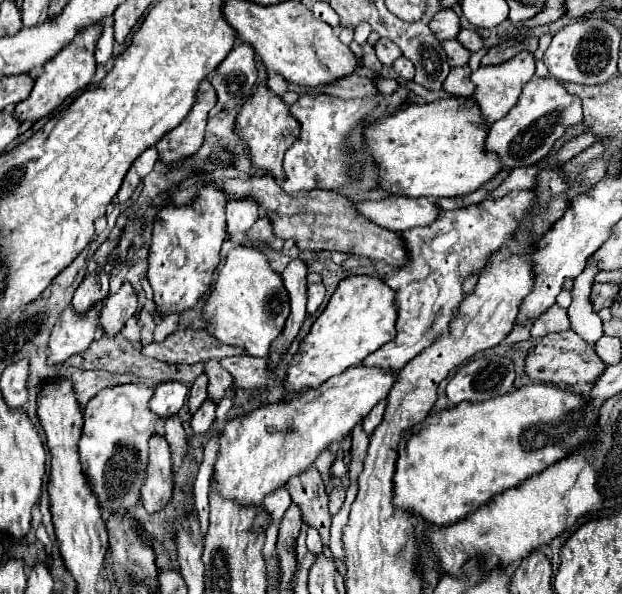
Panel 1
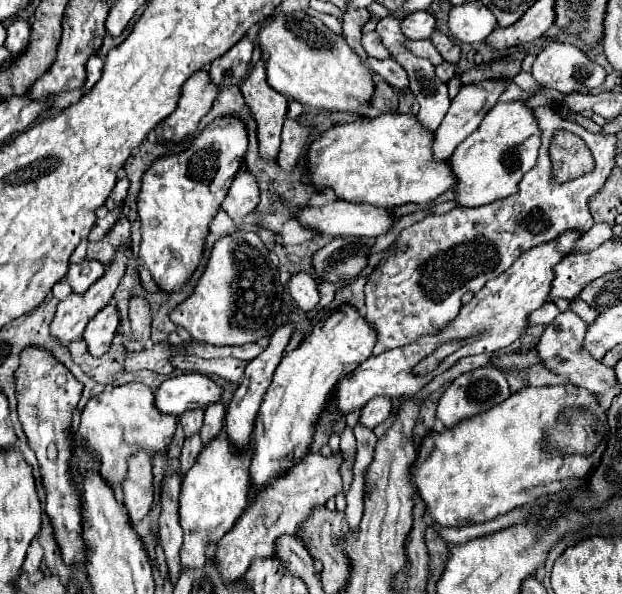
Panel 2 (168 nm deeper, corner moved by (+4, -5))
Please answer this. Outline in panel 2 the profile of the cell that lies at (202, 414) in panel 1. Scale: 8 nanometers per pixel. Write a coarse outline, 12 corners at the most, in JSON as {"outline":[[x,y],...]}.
{"outline":[[199,435],[185,439],[179,471],[187,473],[201,453]]}

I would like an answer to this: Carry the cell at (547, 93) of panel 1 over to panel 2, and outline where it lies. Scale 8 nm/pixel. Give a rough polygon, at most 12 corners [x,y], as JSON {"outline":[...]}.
{"outline":[[497,103],[457,145],[455,203],[517,193],[541,145],[533,111]]}

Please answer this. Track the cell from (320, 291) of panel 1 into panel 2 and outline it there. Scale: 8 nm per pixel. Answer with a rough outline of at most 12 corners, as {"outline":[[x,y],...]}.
{"outline":[[307,273],[291,275],[289,293],[305,313],[319,303],[317,283]]}

